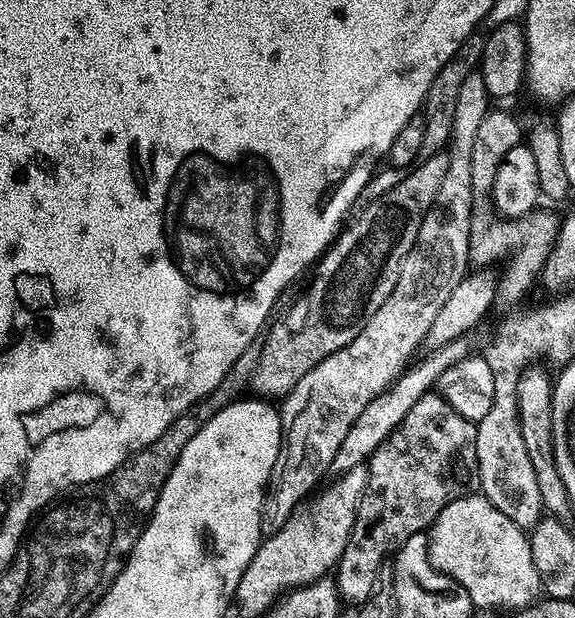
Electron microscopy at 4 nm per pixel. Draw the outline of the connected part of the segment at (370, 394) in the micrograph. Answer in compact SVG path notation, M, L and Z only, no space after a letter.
M479 71L471 73L462 83L461 93L458 94L457 109L454 110L454 127L452 128L452 139L450 142L450 168L442 181L442 187L438 189L436 203L429 209L422 219L422 227L418 231L416 246L406 255L402 263L402 271L398 275L398 283L394 283L394 291L378 311L362 327L362 331L342 351L334 351L334 355L326 355L318 367L306 371L302 379L292 388L286 398L286 404L292 409L300 409L293 419L292 425L287 426L284 440L280 446L280 454L274 463L274 471L268 480L268 490L264 493L264 506L260 509L260 531L261 534L276 533L284 524L301 508L300 500L315 487L319 481L325 480L325 473L338 447L342 444L351 424L358 415L362 414L370 399L382 395L392 386L392 382L408 368L410 362L421 352L422 346L427 342L430 325L434 323L434 317L438 311L442 311L446 299L454 292L454 287L469 272L470 258L468 255L468 244L474 232L472 225L472 176L470 175L470 150L474 148L474 134L482 119L488 114L490 98L486 91L486 83Z

